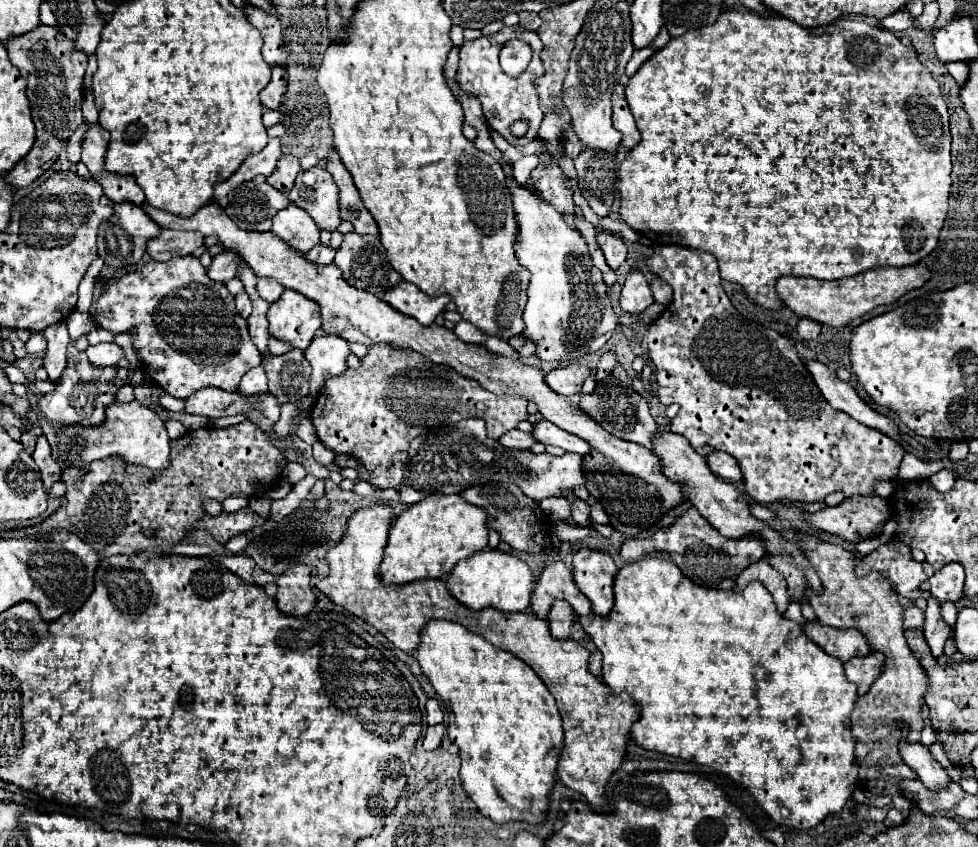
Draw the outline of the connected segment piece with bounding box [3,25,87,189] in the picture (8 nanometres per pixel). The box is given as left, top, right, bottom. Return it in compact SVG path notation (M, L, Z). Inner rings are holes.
M39 25L33 33L25 33L25 37L13 37L5 49L9 53L9 61L27 81L27 97L31 103L33 123L37 127L37 139L31 151L3 177L11 187L21 189L29 187L41 173L53 167L69 135L83 123L81 99L87 57L77 53L77 49L73 49L73 41L65 41L65 37L57 33L57 27L47 25Z

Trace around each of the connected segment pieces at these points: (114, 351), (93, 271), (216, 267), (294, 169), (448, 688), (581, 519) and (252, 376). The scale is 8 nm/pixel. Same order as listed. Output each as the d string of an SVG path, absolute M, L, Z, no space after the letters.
M99 343L87 349L87 357L93 367L113 367L123 359L123 349L115 343Z
M95 259L95 261L89 265L85 277L81 279L81 285L79 285L79 301L77 301L77 305L75 305L75 309L81 311L81 313L89 313L91 299L93 299L93 285L95 285L95 281L97 281L97 275L99 275L101 267L103 267L103 261L101 261L101 259Z
M221 251L219 255L213 257L211 265L207 267L207 275L213 279L213 281L219 281L219 283L227 283L229 279L233 279L237 275L237 257L235 253L231 251Z
M289 155L281 157L277 163L277 169L267 177L267 183L281 193L289 193L299 171L301 171L301 165L297 157L289 157Z
M429 621L429 625L425 625L417 661L449 713L447 735L451 743L459 747L461 785L475 801L481 815L489 817L493 823L543 823L555 785L557 761L563 751L561 715L545 683L521 659L489 645L463 625L453 625L449 621Z
M573 493L571 495L563 495L567 501L571 501L571 519L575 521L575 523L579 523L579 525L585 525L585 523L589 523L589 505L585 503L585 501L581 501L581 499L577 499Z
M259 365L257 369L251 369L249 373L245 373L245 377L241 379L237 391L239 391L243 397L261 397L261 395L269 393L265 369Z

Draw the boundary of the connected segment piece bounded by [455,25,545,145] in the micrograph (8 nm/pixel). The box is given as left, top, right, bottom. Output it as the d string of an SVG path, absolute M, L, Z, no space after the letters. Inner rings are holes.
M503 27L499 33L491 35L491 37L479 37L475 41L465 41L461 51L459 51L459 71L457 71L457 85L479 99L481 103L481 109L483 109L483 115L487 119L487 123L499 131L511 145L527 145L531 143L537 133L539 133L539 125L543 121L543 111L539 107L539 97L537 97L537 91L535 91L535 81L545 73L543 69L543 63L539 59L539 53L541 53L541 39L537 33L533 31L527 31L523 27ZM509 39L525 39L527 45L531 45L531 51L533 51L533 57L531 57L531 63L529 67L525 69L525 73L521 73L519 77L509 77L503 73L503 69L499 67L499 51L505 47L505 43ZM515 121L527 121L529 123L529 131L523 139L517 139L511 135L511 123Z

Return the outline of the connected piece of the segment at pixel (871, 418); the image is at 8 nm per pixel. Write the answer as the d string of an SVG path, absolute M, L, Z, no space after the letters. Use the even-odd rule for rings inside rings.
M803 361L803 365L809 371L809 375L815 381L815 385L819 387L821 395L825 397L825 401L833 409L851 415L853 419L857 419L859 423L865 423L867 427L883 431L885 435L893 437L895 441L901 441L897 425L889 417L879 415L865 401L861 401L859 395L855 393L855 389L849 383L837 379L833 369L829 369L827 365L823 365L819 361Z

